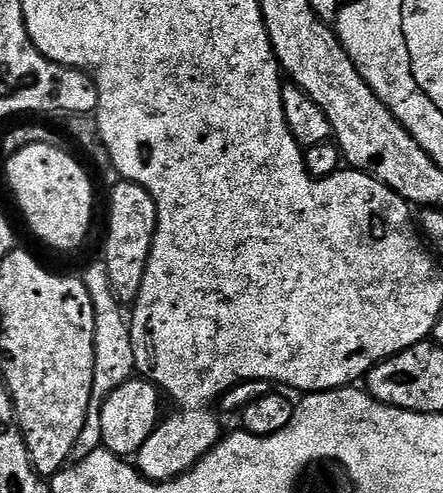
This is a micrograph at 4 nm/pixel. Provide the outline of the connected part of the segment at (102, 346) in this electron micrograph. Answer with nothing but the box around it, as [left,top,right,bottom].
[73,262,136,461]

